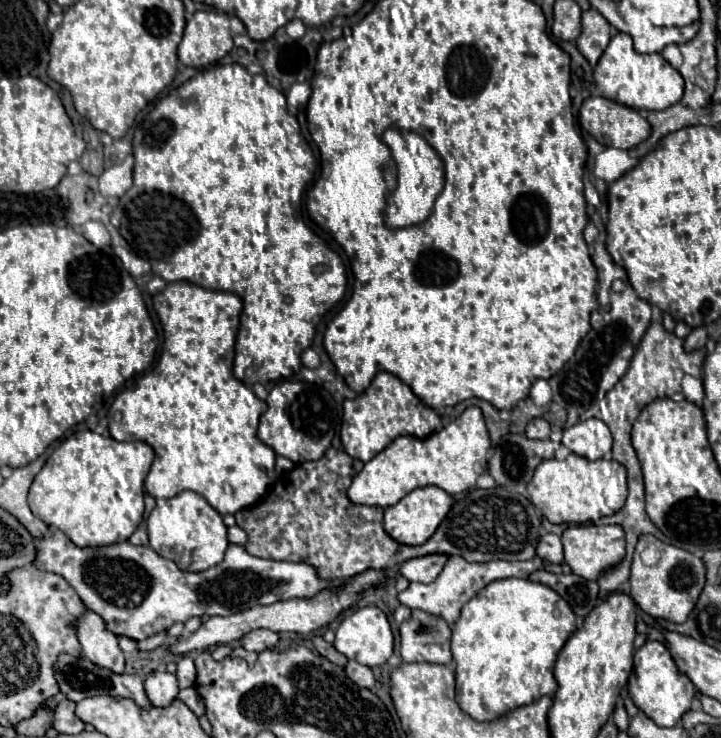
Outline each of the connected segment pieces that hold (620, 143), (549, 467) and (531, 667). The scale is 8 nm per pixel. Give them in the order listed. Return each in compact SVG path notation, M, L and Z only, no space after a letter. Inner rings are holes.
M591 96L583 102L581 110L579 110L579 120L581 120L581 126L593 134L593 138L603 144L603 146L613 146L613 148L633 148L637 144L641 144L643 140L649 138L651 134L651 126L645 118L641 118L641 114L629 106L623 106L623 104L617 104L613 100L607 100L607 98L601 98L601 96Z
M569 454L565 460L543 460L527 484L527 492L529 500L543 510L543 516L553 524L597 522L623 508L627 500L625 466L611 458L591 462L579 454Z
M523 578L491 582L463 606L453 626L457 704L471 718L493 722L541 696L555 694L555 660L575 628L577 616L553 588Z

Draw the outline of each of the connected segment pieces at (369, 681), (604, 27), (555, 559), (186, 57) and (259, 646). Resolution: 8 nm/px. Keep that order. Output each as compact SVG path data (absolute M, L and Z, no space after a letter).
M351 660L347 666L345 666L345 672L347 672L347 676L357 684L357 686L361 686L361 688L373 688L375 686L375 678L373 678L373 672L371 672L371 668L367 668L367 666L363 666L363 664L357 664L355 660Z
M593 8L585 10L583 12L583 32L577 38L577 48L589 60L591 66L597 64L609 40L611 40L611 24L597 10Z
M543 534L537 542L537 556L545 562L561 564L563 562L563 546L557 534Z
M201 10L191 16L179 44L179 60L185 66L207 68L233 48L229 16L217 10Z
M253 630L249 634L245 634L241 638L243 648L245 650L253 650L253 652L263 652L269 648L275 648L279 644L279 634L271 632L271 630Z

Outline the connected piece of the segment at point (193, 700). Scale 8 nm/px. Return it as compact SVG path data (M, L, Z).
M185 688L185 690L181 690L181 692L177 694L177 698L179 698L185 706L189 706L197 716L203 716L203 714L205 714L205 704L203 704L203 700L201 700L201 696L197 694L195 688Z

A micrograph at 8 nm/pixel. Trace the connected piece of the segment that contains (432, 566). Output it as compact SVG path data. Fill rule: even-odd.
M427 554L419 558L411 558L405 564L399 566L399 572L409 580L409 582L433 582L443 566L447 564L449 556L447 554Z

